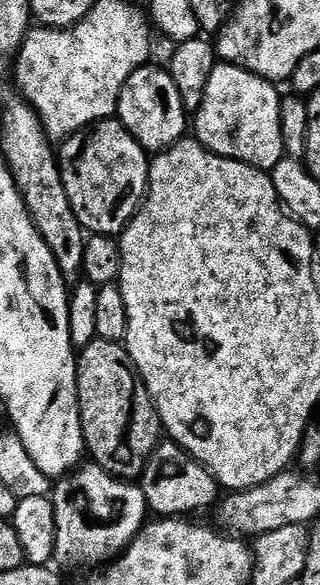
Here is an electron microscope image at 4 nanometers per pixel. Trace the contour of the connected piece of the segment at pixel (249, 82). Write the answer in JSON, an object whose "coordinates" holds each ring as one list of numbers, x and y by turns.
{"coordinates":[[215,63,209,69,204,96,192,116,192,136,213,156,235,160,259,170,273,170,284,159,280,95,271,81,234,64]]}

